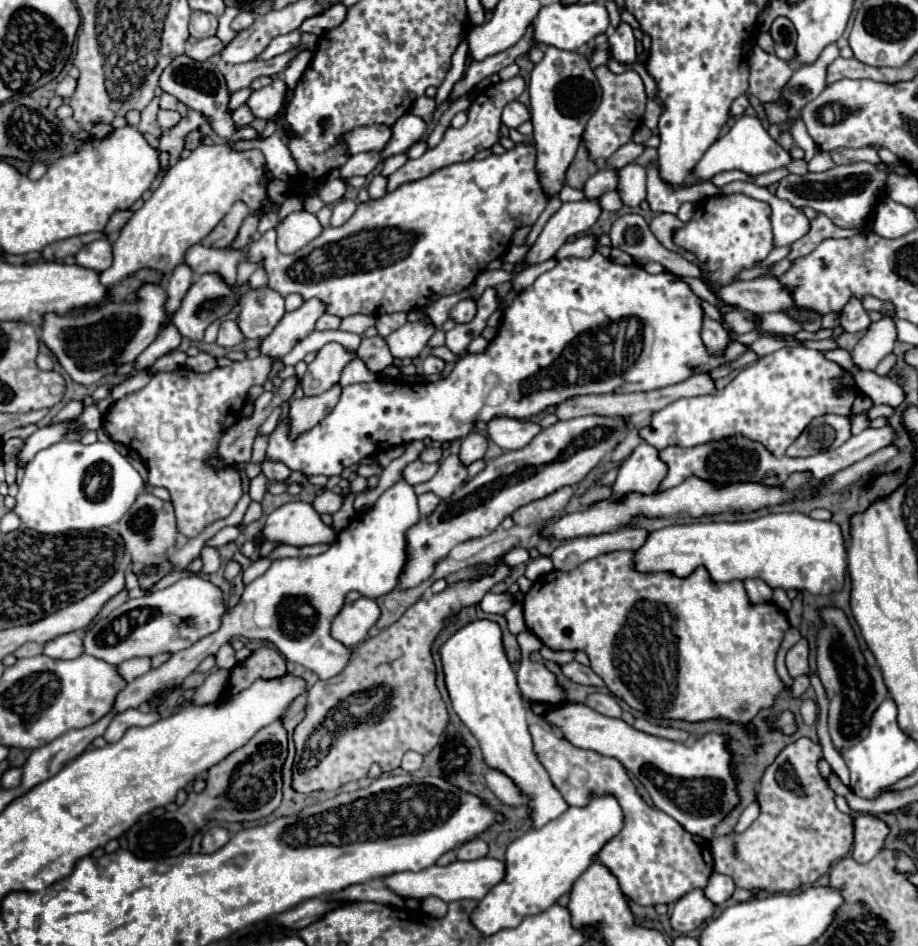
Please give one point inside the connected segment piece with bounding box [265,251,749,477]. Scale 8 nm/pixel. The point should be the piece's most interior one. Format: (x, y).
(539, 357)

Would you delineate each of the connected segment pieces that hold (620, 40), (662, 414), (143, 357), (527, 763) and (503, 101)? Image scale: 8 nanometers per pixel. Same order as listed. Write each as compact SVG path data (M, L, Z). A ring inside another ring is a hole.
M621 23L611 35L609 35L609 55L611 59L623 63L623 65L633 65L635 63L635 37L633 29L627 23Z
M785 347L741 369L723 391L673 401L655 413L651 427L641 429L641 437L645 443L665 449L669 445L695 447L743 435L761 443L775 457L783 457L787 447L805 431L811 419L827 413L851 415L857 395L861 393L857 391L855 381L847 377L835 361L829 361L823 351ZM839 387L843 387L843 391L839 391Z
M165 323L165 325L161 327L157 339L135 359L135 367L133 367L131 375L137 375L137 373L141 373L141 371L151 369L151 365L153 365L159 357L175 351L175 349L181 345L181 339L183 339L183 337L181 337L181 333L177 331L177 327L175 327L173 323Z
M473 619L467 625L459 627L439 649L441 655L441 663L443 663L443 673L445 673L445 685L451 697L451 705L455 709L455 713L459 715L459 719L471 729L471 733L477 737L485 763L491 765L493 769L499 769L503 773L507 773L515 785L519 785L519 789L523 789L523 793L527 793L527 797L531 797L529 807L531 807L531 817L535 821L535 827L545 825L547 821L559 817L559 813L563 813L563 809L567 809L565 799L561 797L561 793L555 789L555 785L551 783L547 771L543 769L543 765L539 765L539 759L535 757L533 749L531 749L531 735L527 731L527 705L523 705L523 697L519 693L517 687L517 679L515 679L515 671L507 659L505 647L503 647L503 631L495 621L489 619Z
M513 77L513 79L507 79L507 81L499 81L499 83L493 83L489 85L485 91L481 91L475 101L471 103L469 107L469 121L461 127L461 129L453 129L449 127L443 141L433 147L433 149L427 149L419 159L411 159L409 163L405 163L401 169L397 169L391 177L389 177L389 185L387 185L387 191L391 189L397 189L399 185L407 183L407 181L415 181L415 179L423 179L427 175L431 175L433 171L441 169L441 167L447 167L451 163L459 163L459 161L469 161L473 159L473 155L477 151L483 151L483 149L491 149L495 143L499 143L501 139L501 111L507 103L515 101L521 93L525 91L525 81L523 77Z

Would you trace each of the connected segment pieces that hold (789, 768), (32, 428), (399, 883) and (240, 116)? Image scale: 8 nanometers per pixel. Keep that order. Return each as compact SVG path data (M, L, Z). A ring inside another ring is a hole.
M797 739L793 745L785 747L775 763L767 767L757 797L761 803L761 815L743 833L731 831L725 837L715 837L711 841L711 855L715 861L715 871L735 879L737 887L753 889L761 887L765 893L793 893L801 885L813 885L829 865L851 851L853 845L853 819L835 807L833 795L827 781L819 775L817 761L821 759L821 745L809 739Z
M30 424L28 426L19 427L19 428L13 429L5 433L5 435L2 436L2 440L7 441L7 439L10 439L13 437L21 437L22 439L25 440L31 434L33 434L37 429L38 427L35 424Z
M483 857L479 861L455 861L447 867L427 867L419 873L395 873L395 877L385 877L387 889L397 893L399 897L439 897L443 901L459 901L459 899L475 899L481 901L497 883L505 879L505 863L493 857Z
M241 105L241 107L233 113L233 121L235 121L235 125L239 125L239 127L243 127L243 125L251 125L253 119L255 119L255 117L253 117L249 105Z

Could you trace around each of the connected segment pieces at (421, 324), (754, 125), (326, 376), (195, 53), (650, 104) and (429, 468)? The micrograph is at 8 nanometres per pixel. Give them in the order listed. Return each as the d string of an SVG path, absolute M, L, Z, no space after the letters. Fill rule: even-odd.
M425 315L423 319L413 321L413 323L405 323L397 331L393 331L387 337L387 345L389 345L393 357L415 359L427 347L427 341L433 333L435 333L435 325Z
M741 115L737 117L737 121L733 123L733 127L723 135L719 137L707 151L705 155L701 157L701 161L693 167L691 175L695 179L711 179L715 177L717 173L723 173L723 171L743 171L747 175L761 175L761 173L769 173L773 169L779 169L779 167L789 167L791 173L795 175L807 175L807 163L801 159L801 161L793 161L789 151L785 151L781 145L777 145L769 133L763 129L763 125L759 123L757 117L749 117L749 115Z
M327 343L317 351L317 357L309 363L307 373L301 379L305 395L319 395L339 381L343 367L355 359L353 353L347 353L339 343Z
M209 37L209 39L201 39L195 41L185 53L195 59L195 61L207 61L213 53L219 53L219 49L223 49L223 43L219 37Z
M649 99L649 101L647 101L647 109L645 109L643 123L645 123L649 129L657 129L659 115L661 115L661 107L659 107L659 103L657 103L655 99Z
M419 459L417 461L413 461L413 463L409 463L407 467L405 467L405 471L403 471L403 477L405 477L405 481L409 483L409 485L419 485L419 483L425 483L425 481L429 481L435 473L437 473L437 469L439 469L439 463L421 463Z

